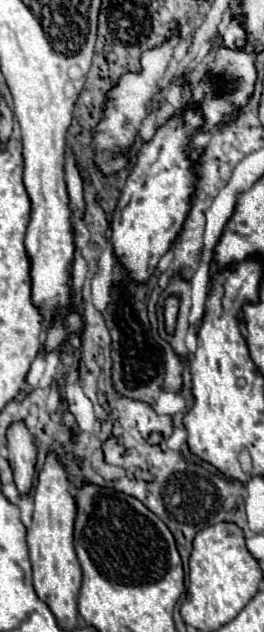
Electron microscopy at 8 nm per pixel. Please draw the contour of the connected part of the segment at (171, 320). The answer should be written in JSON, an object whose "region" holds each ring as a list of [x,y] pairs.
{"region":[[[169,295],[165,299],[165,331],[169,335],[175,333],[175,325],[177,325],[177,315],[179,315],[179,297],[177,295]]]}

